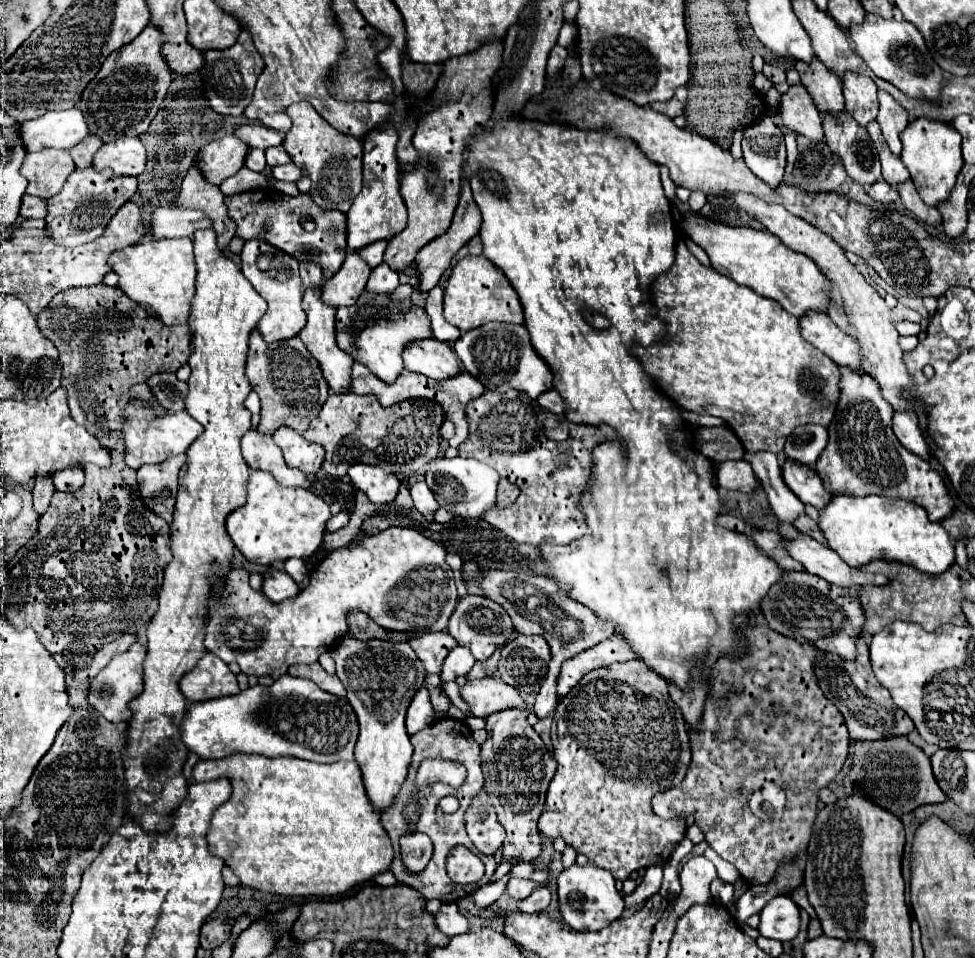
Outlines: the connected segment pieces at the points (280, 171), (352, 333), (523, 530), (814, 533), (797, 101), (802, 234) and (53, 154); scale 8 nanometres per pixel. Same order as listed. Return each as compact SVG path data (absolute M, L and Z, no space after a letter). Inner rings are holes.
M288 162L288 164L282 164L282 166L274 166L274 168L272 168L272 176L274 176L276 180L296 182L296 180L302 176L302 170L300 170L296 164Z
M362 292L358 302L348 308L338 308L336 312L336 342L346 350L356 362L364 364L372 374L376 374L386 384L392 384L402 372L402 350L410 340L428 338L430 318L422 308L412 306L406 314L400 312L400 304L392 302L390 294L370 294Z
M518 390L508 392L486 392L478 400L472 400L470 406L466 406L466 418L470 420L470 432L468 438L460 444L460 456L462 458L474 458L478 462L484 462L492 466L500 476L506 476L512 484L520 488L520 496L514 504L508 508L494 506L490 512L484 512L480 518L486 520L490 526L502 530L506 536L510 536L516 542L540 546L544 542L552 544L570 544L576 538L582 538L590 534L590 528L586 524L586 518L582 510L578 508L578 496L582 494L582 488L586 488L586 480L590 480L592 472L592 450L598 444L604 444L606 440L614 440L614 430L606 428L594 428L584 424L570 424L570 438L564 442L548 440L542 432L542 424L546 418L546 412L538 408L538 402L526 396Z
M802 514L792 526L794 526L798 532L802 532L802 534L808 532L808 536L812 536L812 538L818 540L818 542L826 542L824 536L822 536L822 532L820 532L820 528L818 528L818 524L816 524L812 518L808 518L806 514Z
M802 84L790 86L780 100L780 118L786 128L810 140L822 140L822 116Z
M732 194L732 198L738 204L738 208L748 212L752 218L760 220L768 228L768 232L778 236L790 250L806 254L810 260L816 262L820 272L830 282L830 306L826 314L842 332L846 332L848 336L854 336L860 342L862 370L878 382L882 396L888 400L888 404L892 404L894 410L914 410L914 408L926 410L924 404L912 394L912 376L906 372L906 366L902 362L902 348L898 344L898 332L894 330L894 324L892 324L892 322L908 319L920 323L922 319L920 314L901 303L898 303L895 308L886 306L884 298L864 280L864 276L854 268L854 264L848 262L848 258L844 256L844 250L830 236L822 234L818 228L810 226L798 216L790 214L786 208L770 206L750 194ZM902 392L912 394L914 406L902 398Z
M46 148L26 154L20 172L28 180L26 194L46 200L62 190L66 178L74 172L74 160L68 150Z

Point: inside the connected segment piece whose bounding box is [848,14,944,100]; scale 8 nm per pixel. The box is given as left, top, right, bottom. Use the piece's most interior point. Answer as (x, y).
(895, 51)

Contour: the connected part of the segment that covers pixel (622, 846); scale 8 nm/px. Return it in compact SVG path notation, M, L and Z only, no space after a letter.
M630 660L624 664L612 664L606 668L598 668L588 672L564 698L562 702L556 706L554 712L556 718L556 742L552 742L554 746L554 758L558 760L558 770L548 786L548 794L546 794L546 806L544 812L538 820L538 828L544 836L548 838L564 838L568 846L572 846L578 854L588 856L590 862L594 862L594 866L606 868L612 872L612 876L616 880L626 880L634 870L640 868L648 868L654 864L664 864L668 862L672 850L680 844L680 840L686 836L686 820L684 818L674 818L674 820L662 820L660 816L654 814L650 800L656 792L668 790L670 786L676 786L682 782L682 778L686 776L688 764L690 764L690 740L688 740L688 728L686 722L682 718L682 712L678 712L678 706L670 700L668 696L668 684L662 676L658 676L654 670L650 670L642 660Z

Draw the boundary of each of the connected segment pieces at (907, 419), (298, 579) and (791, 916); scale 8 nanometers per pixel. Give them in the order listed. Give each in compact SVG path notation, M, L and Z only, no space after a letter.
M896 412L892 418L892 430L906 450L918 454L924 460L930 458L930 450L918 426L916 412Z
M292 558L292 560L288 560L288 562L284 564L284 568L286 568L286 572L294 578L294 582L298 584L300 590L308 588L308 568L306 568L306 564L304 564L302 560Z
M790 896L772 898L760 912L758 930L772 940L794 940L800 930L800 910L794 900Z

